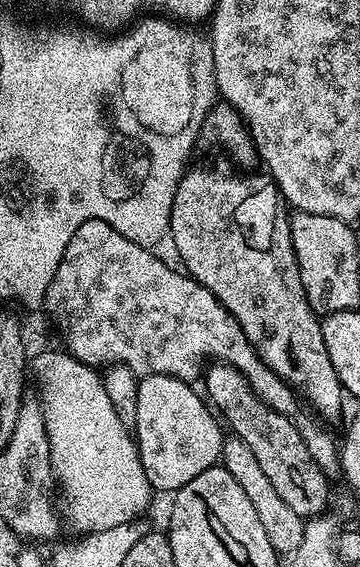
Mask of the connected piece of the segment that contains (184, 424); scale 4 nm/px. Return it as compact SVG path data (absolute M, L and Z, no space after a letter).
M158 374L144 375L138 381L135 441L143 472L154 491L176 492L183 488L183 484L187 484L187 480L195 480L195 476L199 476L199 472L203 472L208 466L218 465L222 457L222 446L226 440L226 435L221 434L222 423L215 417L206 399L200 393L197 395L193 388L182 378Z

